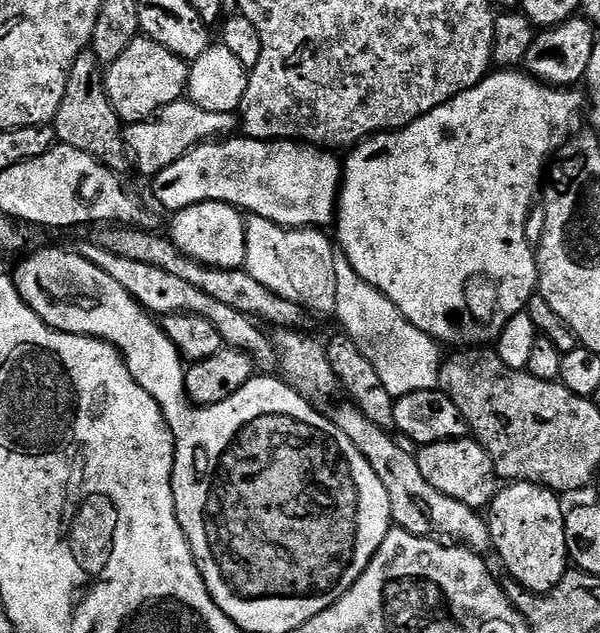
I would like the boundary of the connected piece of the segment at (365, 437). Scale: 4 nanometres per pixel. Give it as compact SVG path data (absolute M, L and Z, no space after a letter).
M344 402L336 413L331 413L330 419L336 423L338 430L342 430L342 434L346 434L346 438L350 438L350 442L354 442L354 446L358 446L358 454L370 462L370 470L378 474L384 487L383 492L390 498L392 523L395 527L415 536L427 536L433 540L471 548L473 552L481 554L492 548L487 519L477 509L463 505L430 486L419 470L417 457L412 452L408 453L403 448L405 445L391 431L374 426L374 422L370 422L370 418L366 418L366 414L362 414L362 410L351 402Z

